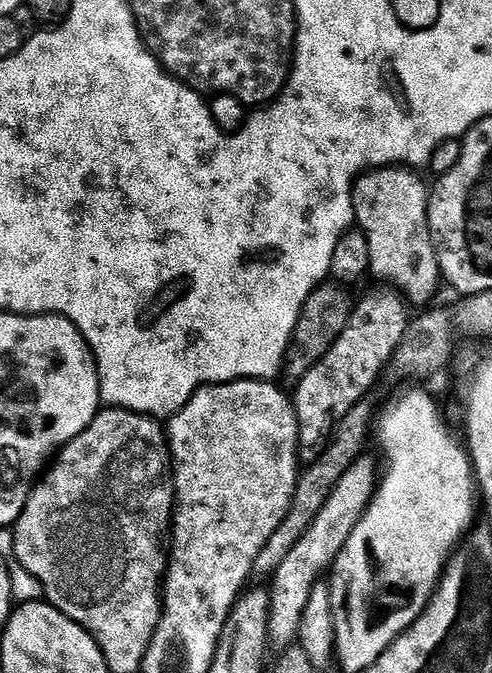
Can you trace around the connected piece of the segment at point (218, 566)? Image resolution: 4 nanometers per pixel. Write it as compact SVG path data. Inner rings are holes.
M231 380L229 384L205 384L204 387L198 389L196 393L189 398L186 406L180 409L175 416L171 417L166 424L166 448L170 453L170 468L174 473L174 523L170 528L170 555L168 557L168 570L164 573L164 584L169 580L224 580L224 592L234 592L238 596L241 595L244 583L247 582L248 576L253 575L253 568L255 566L255 559L258 558L259 552L266 546L267 540L276 531L279 524L286 518L287 512L292 507L293 489L297 484L298 469L296 470L296 456L298 460L298 453L300 452L300 423L296 417L295 403L280 388L275 388L275 383L266 380Z

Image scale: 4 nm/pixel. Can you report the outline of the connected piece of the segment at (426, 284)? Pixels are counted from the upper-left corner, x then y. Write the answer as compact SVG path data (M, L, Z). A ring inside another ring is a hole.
M407 166L365 171L352 190L352 210L355 223L369 244L368 272L385 280L385 285L394 286L413 305L428 306L433 303L432 295L442 284L442 277L428 229L430 188L420 175Z

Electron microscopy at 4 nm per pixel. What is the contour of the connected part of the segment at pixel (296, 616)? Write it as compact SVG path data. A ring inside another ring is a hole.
M361 455L338 480L331 496L318 512L318 516L314 518L306 534L300 538L298 544L273 574L274 584L269 589L271 606L268 626L269 639L273 645L278 644L278 647L285 648L295 643L299 637L301 619L313 587L321 581L323 577L321 575L333 567L336 557L349 541L354 527L368 509L380 481L380 469L378 470L369 456Z

